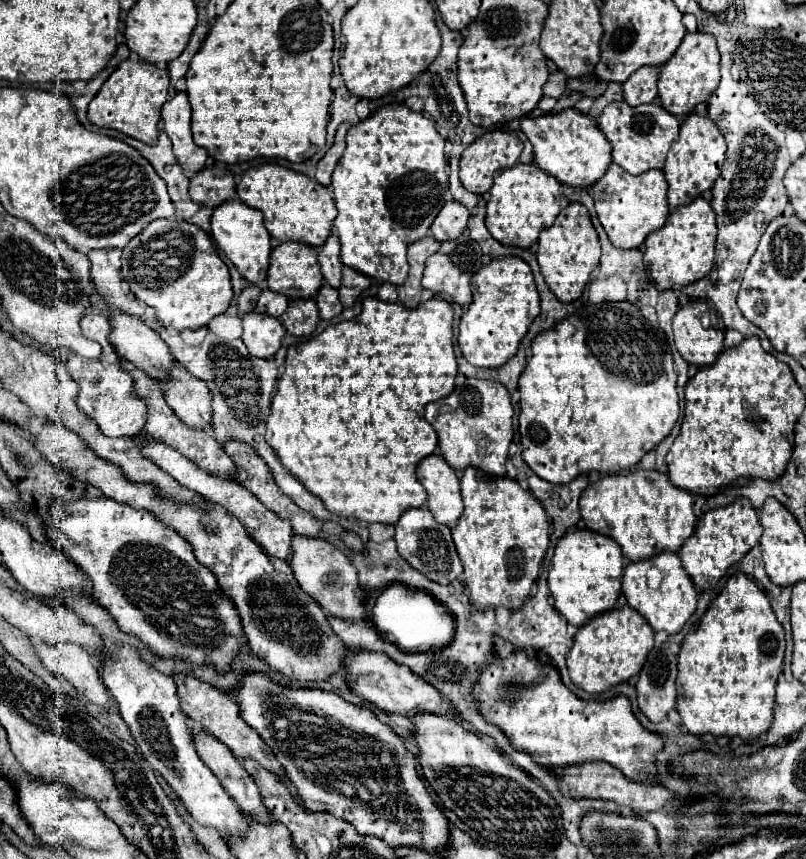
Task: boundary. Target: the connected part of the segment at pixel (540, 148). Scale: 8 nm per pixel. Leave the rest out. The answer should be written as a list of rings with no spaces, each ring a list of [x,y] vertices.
[[[574,107],[560,113],[546,113],[536,119],[524,117],[520,129],[534,147],[534,163],[564,185],[586,189],[596,183],[596,179],[600,179],[612,163],[612,147],[606,135],[602,135],[590,115],[580,113]]]

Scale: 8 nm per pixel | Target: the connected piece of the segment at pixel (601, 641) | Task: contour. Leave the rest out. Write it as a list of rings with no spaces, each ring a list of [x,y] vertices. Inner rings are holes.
[[[630,605],[622,609],[604,611],[584,623],[574,635],[572,649],[566,657],[570,677],[584,691],[602,693],[610,685],[628,681],[632,675],[638,675],[652,645],[654,629],[650,629],[646,619],[642,619],[642,615],[638,615]]]

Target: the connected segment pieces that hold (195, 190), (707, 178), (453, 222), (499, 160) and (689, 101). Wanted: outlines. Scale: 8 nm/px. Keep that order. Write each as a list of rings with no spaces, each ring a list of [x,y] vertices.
[[[212,165],[190,177],[190,197],[198,205],[218,207],[224,201],[236,199],[236,185],[232,173],[224,165]]]
[[[690,113],[682,121],[680,135],[672,143],[668,157],[666,157],[666,165],[664,165],[666,181],[670,185],[670,189],[668,189],[670,209],[686,205],[686,203],[690,203],[690,199],[694,199],[694,197],[702,195],[706,189],[710,189],[720,175],[724,157],[726,157],[726,139],[720,133],[720,129],[716,127],[716,123],[708,117]]]
[[[450,201],[442,207],[438,217],[434,219],[434,223],[430,227],[430,235],[438,241],[458,239],[466,227],[466,223],[468,223],[466,207],[462,207],[462,203],[458,203],[458,201]]]
[[[488,131],[482,137],[478,137],[474,143],[470,143],[460,159],[460,181],[462,185],[472,193],[486,193],[492,187],[492,175],[498,169],[506,169],[518,163],[518,157],[522,153],[522,141],[512,131]]]
[[[686,33],[674,55],[660,67],[658,95],[666,111],[678,117],[686,117],[698,103],[706,101],[708,95],[718,87],[720,81],[720,53],[716,39],[710,33]]]

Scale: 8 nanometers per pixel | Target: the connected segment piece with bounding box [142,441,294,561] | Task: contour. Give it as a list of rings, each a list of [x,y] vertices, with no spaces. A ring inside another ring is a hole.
[[[148,443],[144,445],[142,449],[144,457],[148,457],[150,461],[154,461],[162,471],[166,471],[168,475],[172,475],[178,483],[182,483],[184,487],[200,493],[206,501],[210,503],[216,503],[216,505],[222,505],[230,515],[234,515],[248,531],[248,535],[272,557],[282,557],[282,559],[290,559],[292,553],[292,527],[290,527],[290,521],[288,519],[282,519],[278,515],[274,515],[270,509],[266,509],[248,489],[244,489],[242,485],[238,483],[232,483],[232,481],[226,481],[226,479],[220,479],[220,477],[214,477],[202,469],[198,469],[190,459],[186,459],[184,455],[180,455],[176,449],[172,449],[170,445],[166,443]]]

